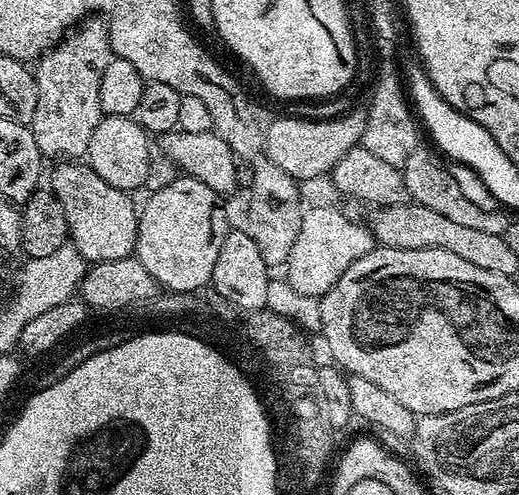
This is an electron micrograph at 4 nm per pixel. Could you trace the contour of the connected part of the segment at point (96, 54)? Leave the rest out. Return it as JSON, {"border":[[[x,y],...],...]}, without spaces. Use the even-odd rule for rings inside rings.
{"border":[[[87,18],[82,21],[77,30],[71,31],[37,61],[36,67],[33,69],[38,91],[36,114],[32,114],[29,126],[36,138],[36,146],[40,146],[40,154],[47,161],[74,162],[85,157],[88,142],[92,142],[92,134],[104,115],[100,106],[100,78],[102,72],[108,70],[111,59],[112,49],[105,19]]]}

